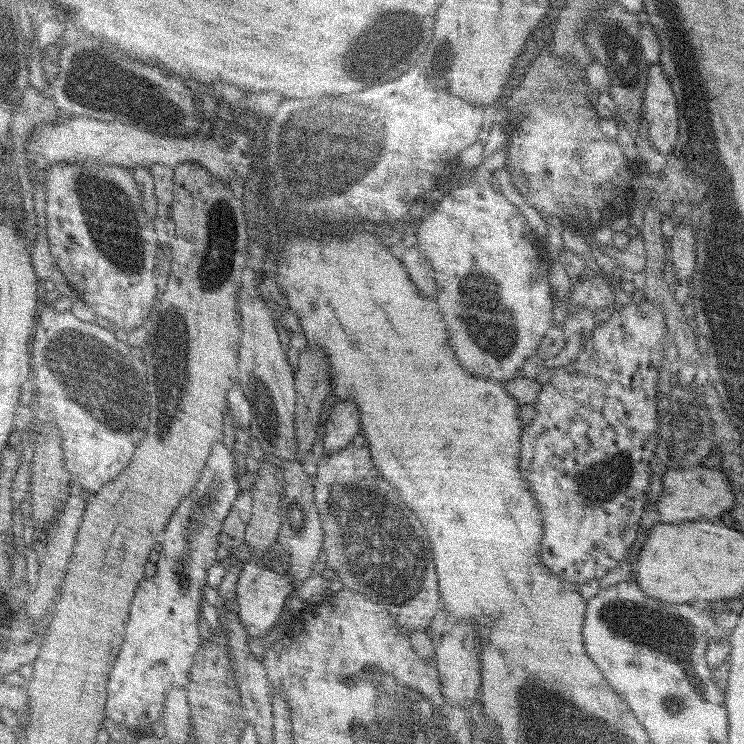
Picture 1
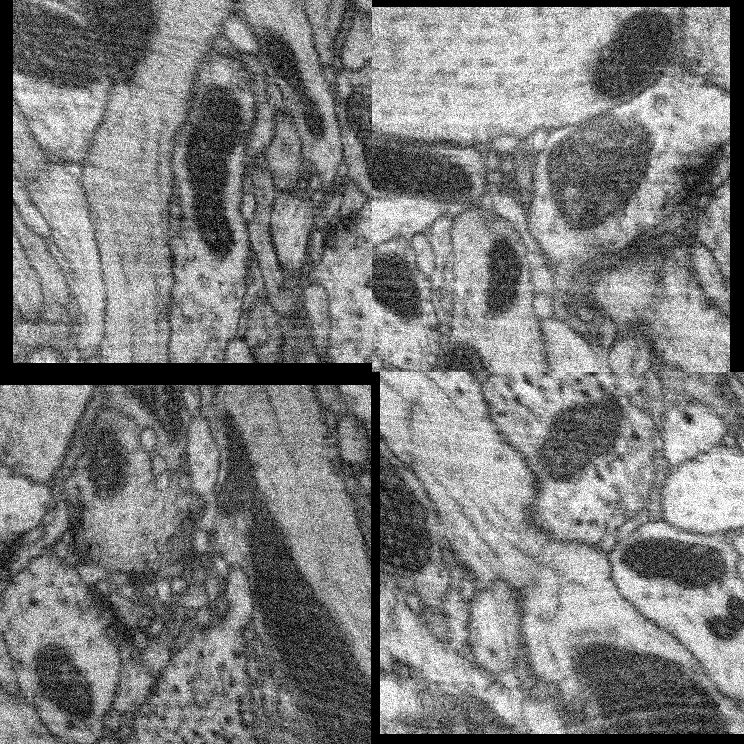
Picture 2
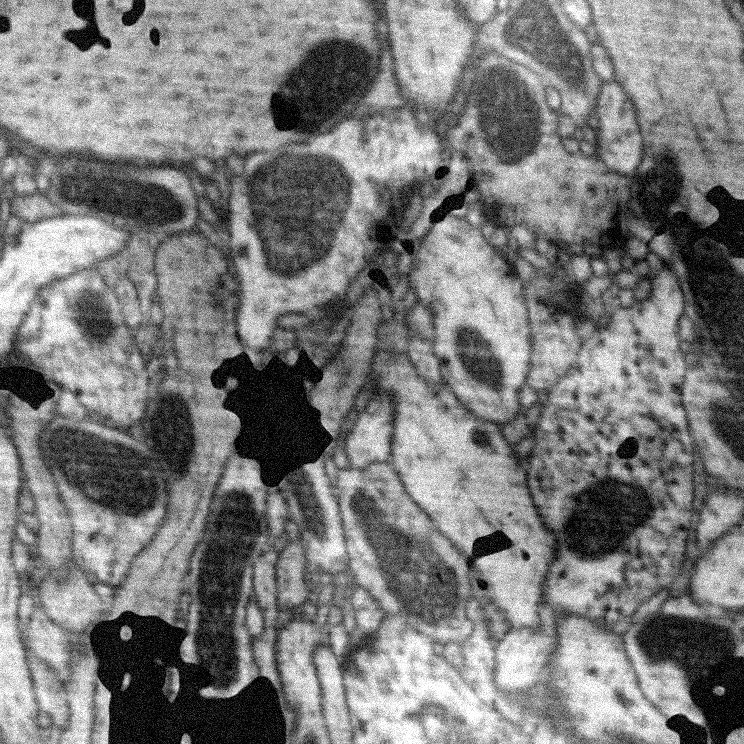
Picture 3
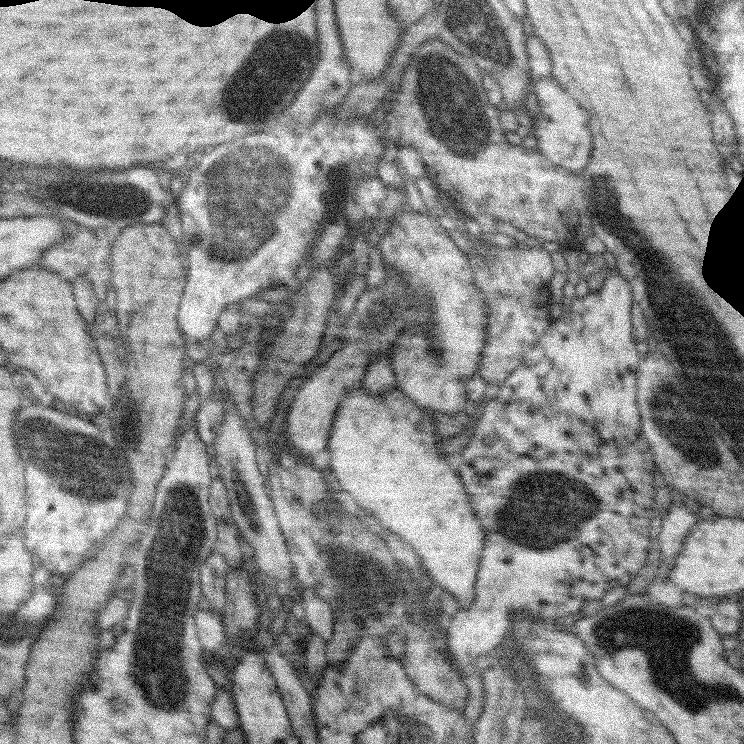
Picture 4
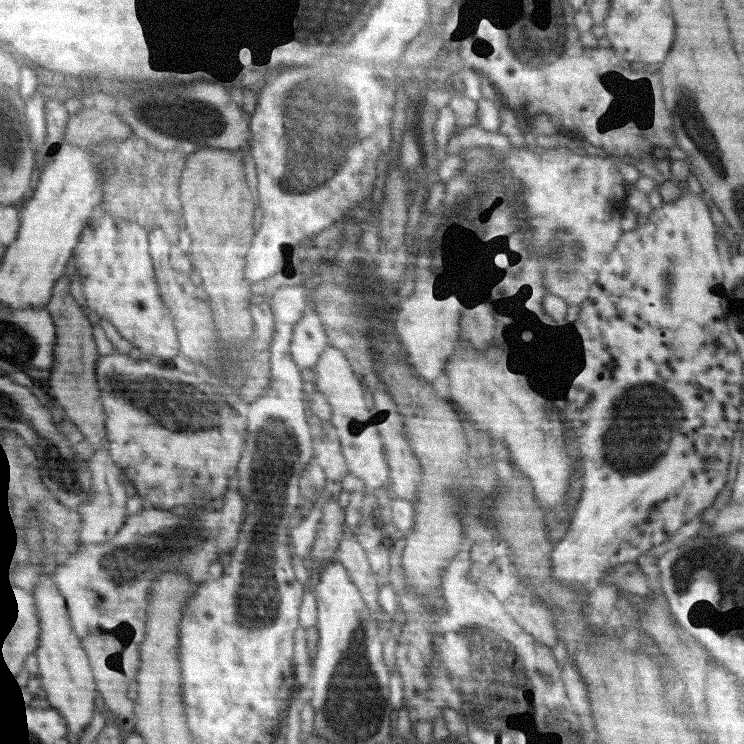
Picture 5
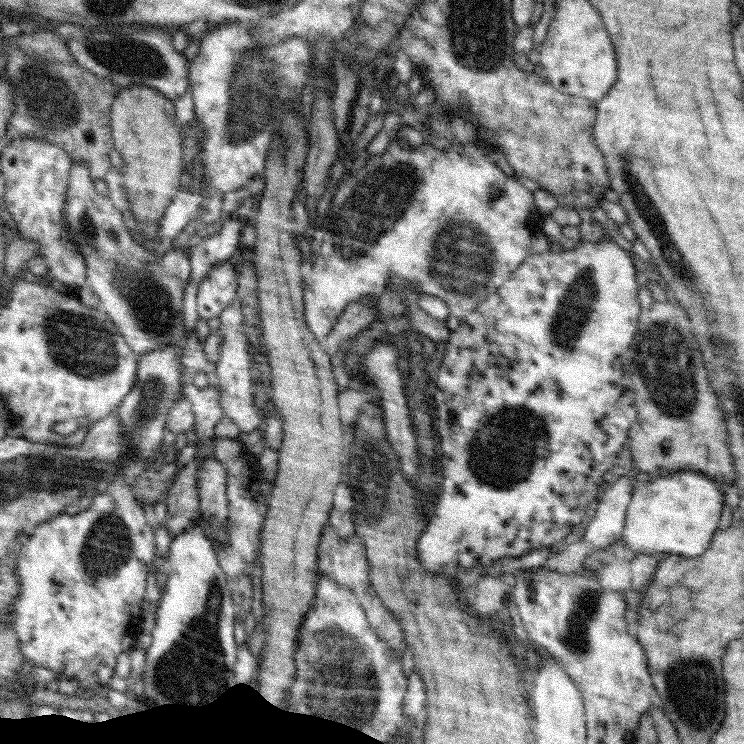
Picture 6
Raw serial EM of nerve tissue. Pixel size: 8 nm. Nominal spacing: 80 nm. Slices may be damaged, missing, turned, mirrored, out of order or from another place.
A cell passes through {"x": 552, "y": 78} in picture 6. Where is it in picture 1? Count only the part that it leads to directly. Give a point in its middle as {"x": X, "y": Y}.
{"x": 660, "y": 106}

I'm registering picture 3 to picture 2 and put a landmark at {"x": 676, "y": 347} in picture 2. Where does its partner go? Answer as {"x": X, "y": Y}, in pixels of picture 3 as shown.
{"x": 375, "y": 397}

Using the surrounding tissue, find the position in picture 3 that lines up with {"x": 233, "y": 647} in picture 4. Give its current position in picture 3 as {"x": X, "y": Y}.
{"x": 276, "y": 630}

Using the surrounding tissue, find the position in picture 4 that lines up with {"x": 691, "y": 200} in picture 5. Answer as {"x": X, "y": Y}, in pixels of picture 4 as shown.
{"x": 611, "y": 292}

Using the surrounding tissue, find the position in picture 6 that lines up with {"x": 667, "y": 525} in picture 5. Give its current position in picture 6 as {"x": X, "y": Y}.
{"x": 523, "y": 542}

